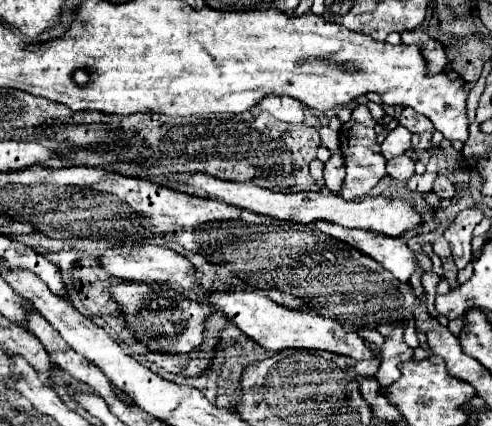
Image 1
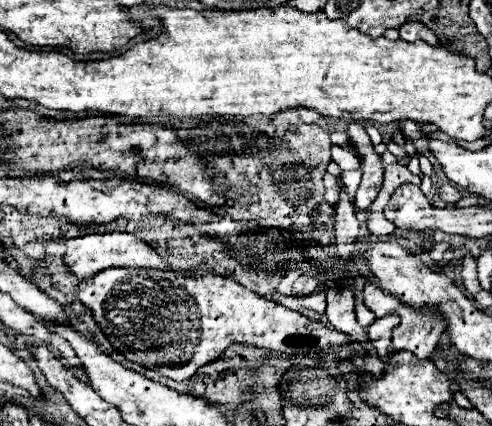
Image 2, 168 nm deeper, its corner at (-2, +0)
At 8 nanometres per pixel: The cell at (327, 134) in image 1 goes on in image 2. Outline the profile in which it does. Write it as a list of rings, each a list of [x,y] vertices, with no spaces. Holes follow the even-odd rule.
[[[333,146],[333,160],[341,166],[341,170],[357,170],[359,160],[353,150],[343,150],[341,146]]]

